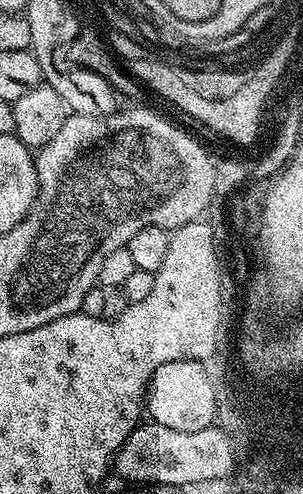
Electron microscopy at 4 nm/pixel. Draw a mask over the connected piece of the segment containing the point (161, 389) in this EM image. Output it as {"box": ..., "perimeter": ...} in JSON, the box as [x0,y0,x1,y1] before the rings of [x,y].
{"box":[146,360,218,430],"perimeter":[[[179,360],[178,362],[166,362],[154,370],[152,381],[148,384],[146,393],[146,412],[155,423],[162,426],[170,426],[170,430],[206,430],[217,423],[216,412],[218,414],[218,388],[212,385],[212,380],[208,377],[205,365],[199,360]]]}

